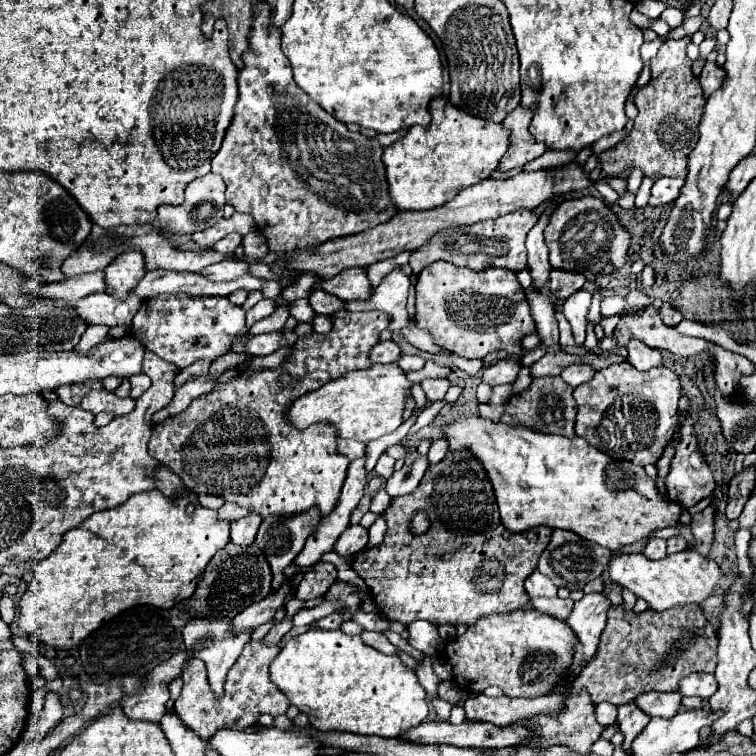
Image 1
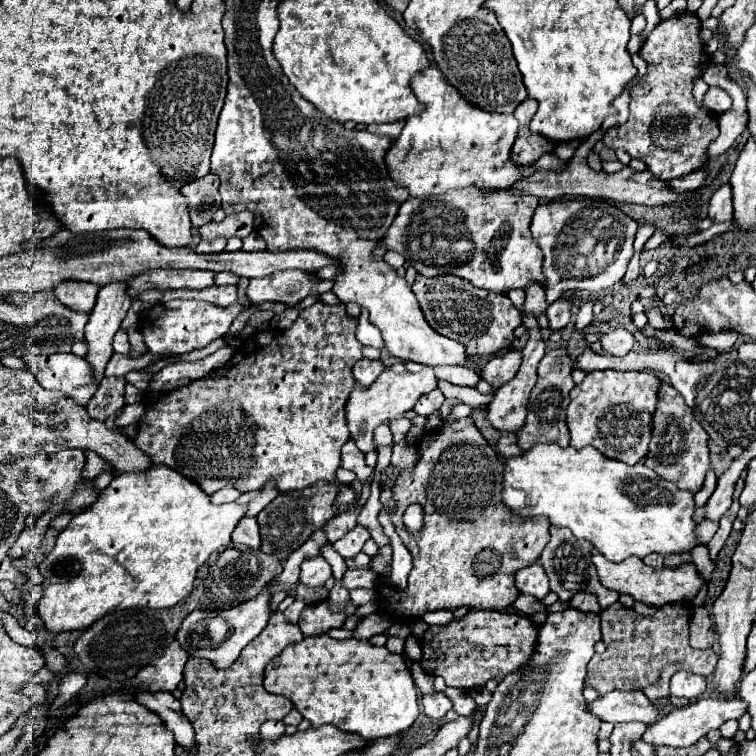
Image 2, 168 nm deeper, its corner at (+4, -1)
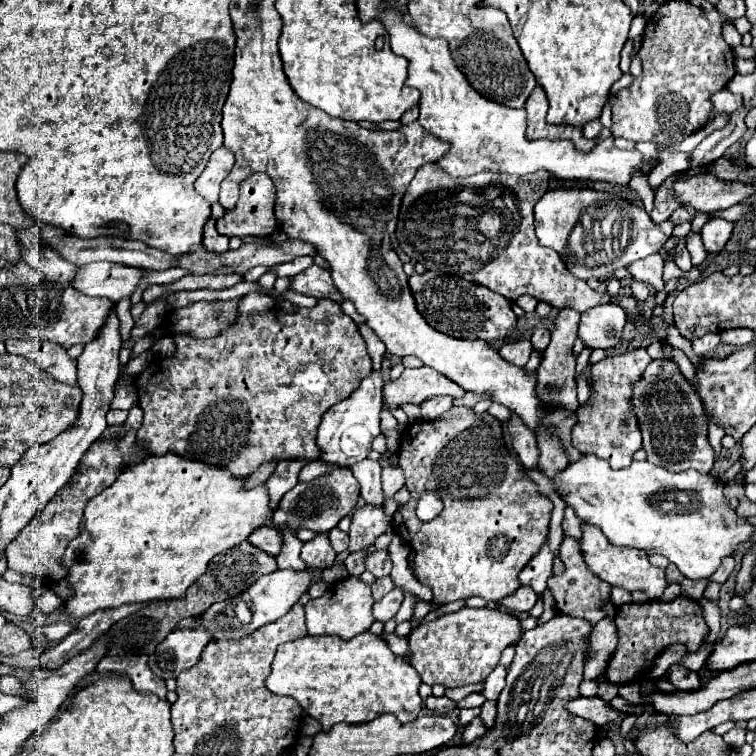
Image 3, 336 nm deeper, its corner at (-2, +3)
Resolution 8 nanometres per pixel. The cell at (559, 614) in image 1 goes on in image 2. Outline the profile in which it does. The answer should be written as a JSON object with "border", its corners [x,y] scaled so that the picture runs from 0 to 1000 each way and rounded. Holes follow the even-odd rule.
{"border":[[[688,786],[683,794],[680,794],[680,807],[688,810],[688,812],[696,812],[696,815],[704,815],[709,810],[717,810],[722,802],[714,799],[706,788],[698,788],[698,786]]]}

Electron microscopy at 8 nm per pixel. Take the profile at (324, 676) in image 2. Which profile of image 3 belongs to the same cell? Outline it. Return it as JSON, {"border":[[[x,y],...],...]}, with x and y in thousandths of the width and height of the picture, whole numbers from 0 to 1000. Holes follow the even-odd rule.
{"border":[[[479,836],[463,847],[450,841],[402,841],[389,849],[368,854],[365,870],[360,876],[360,892],[352,899],[352,907],[362,918],[389,921],[402,942],[418,950],[426,958],[426,966],[439,963],[447,955],[481,958],[505,944],[521,944],[532,958],[548,955],[558,939],[558,923],[553,918],[556,892],[537,876],[524,868],[513,849],[492,836]]]}

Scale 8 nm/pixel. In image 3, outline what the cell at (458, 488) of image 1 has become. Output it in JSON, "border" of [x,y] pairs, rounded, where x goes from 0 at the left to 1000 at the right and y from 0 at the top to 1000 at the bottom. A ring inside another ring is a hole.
{"border":[[[598,540],[598,542],[587,545],[587,550],[582,550],[582,556],[577,556],[577,558],[548,558],[548,561],[537,563],[537,569],[532,571],[532,582],[529,582],[529,619],[534,622],[537,646],[542,648],[542,656],[545,659],[542,659],[540,667],[534,667],[534,669],[526,672],[526,677],[519,683],[519,693],[521,693],[524,706],[529,706],[542,720],[542,725],[550,730],[550,738],[548,738],[548,743],[550,743],[550,765],[553,765],[556,772],[569,775],[569,780],[574,783],[574,796],[577,799],[593,799],[593,796],[603,796],[603,794],[616,794],[622,788],[635,788],[643,796],[661,796],[669,788],[677,788],[688,778],[688,770],[685,770],[688,754],[714,730],[714,725],[722,717],[728,680],[730,680],[730,664],[712,651],[712,643],[701,632],[693,630],[690,614],[680,603],[675,603],[675,598],[672,598],[672,593],[669,593],[669,587],[664,582],[661,558],[653,550],[648,550],[646,545],[630,548],[624,540]],[[569,648],[574,648],[585,659],[587,675],[574,688],[558,690],[550,683],[550,667],[553,667],[553,659],[561,651],[569,651]]]}

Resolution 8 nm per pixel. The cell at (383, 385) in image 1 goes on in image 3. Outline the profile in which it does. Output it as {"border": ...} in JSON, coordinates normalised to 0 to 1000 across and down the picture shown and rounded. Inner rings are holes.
{"border":[[[558,484],[558,487],[537,487],[526,503],[513,503],[508,508],[508,534],[513,540],[532,534],[558,534],[561,529],[593,521],[601,526],[611,526],[616,521],[603,505],[593,503],[587,495]]]}

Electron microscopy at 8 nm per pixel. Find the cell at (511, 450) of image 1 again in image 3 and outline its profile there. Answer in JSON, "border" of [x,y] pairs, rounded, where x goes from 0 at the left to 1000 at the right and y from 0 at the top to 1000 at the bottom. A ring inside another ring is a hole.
{"border":[[[772,601],[767,608],[735,624],[733,640],[741,659],[759,672],[762,683],[772,693],[794,698],[807,720],[881,735],[915,767],[939,765],[955,738],[971,733],[976,720],[992,714],[997,701],[984,685],[974,683],[974,675],[958,661],[955,643],[950,643],[939,627],[921,622],[892,627],[844,608],[812,622],[804,608]]]}

